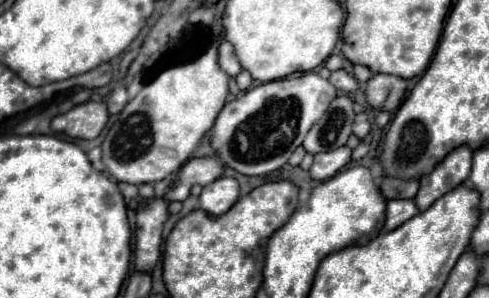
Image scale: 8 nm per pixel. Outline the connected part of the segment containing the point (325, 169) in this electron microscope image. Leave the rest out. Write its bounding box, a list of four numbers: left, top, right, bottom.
[309,147,351,181]

